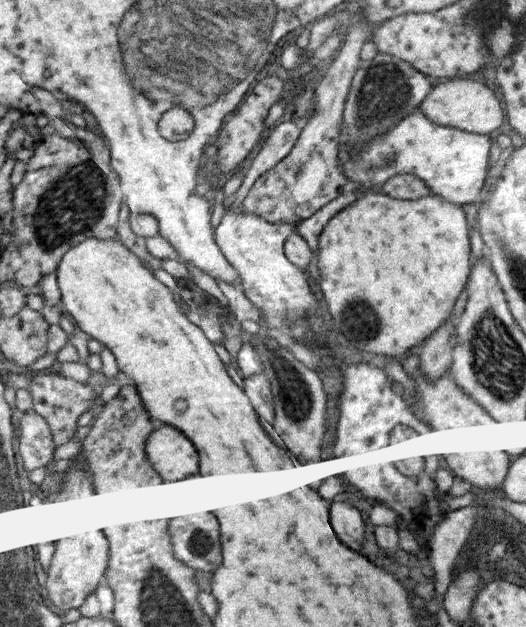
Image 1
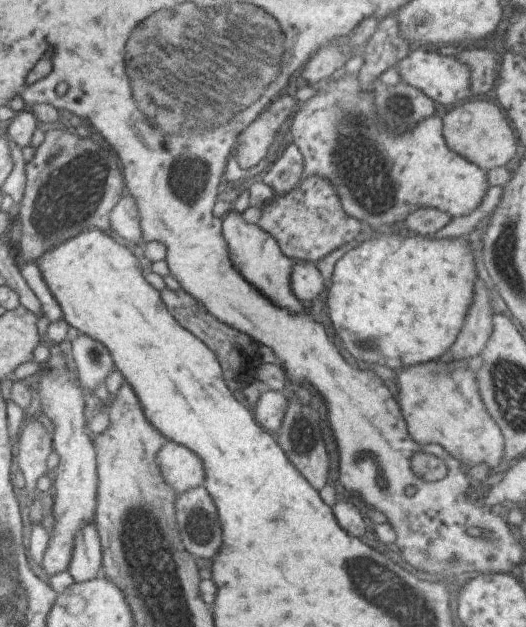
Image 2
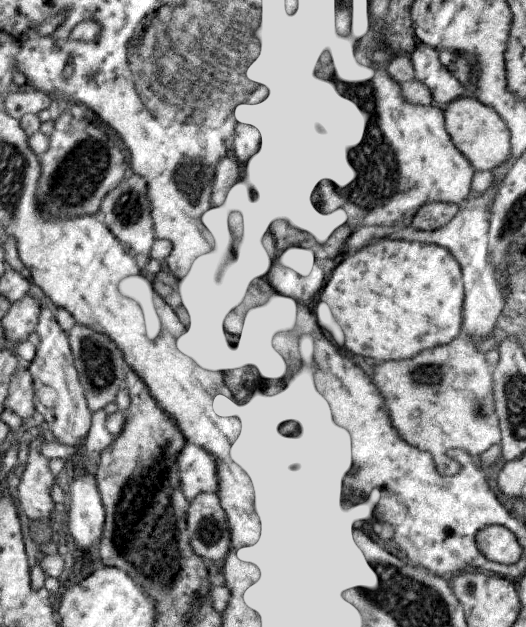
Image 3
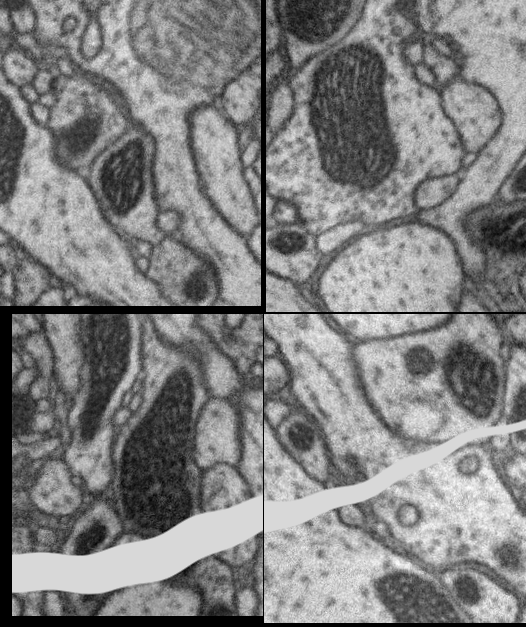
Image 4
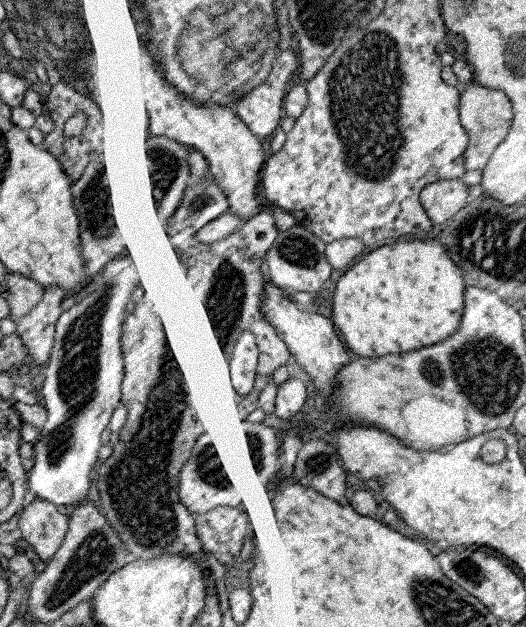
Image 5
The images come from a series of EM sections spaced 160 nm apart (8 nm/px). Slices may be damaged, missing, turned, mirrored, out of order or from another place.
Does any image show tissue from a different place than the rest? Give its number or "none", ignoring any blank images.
none

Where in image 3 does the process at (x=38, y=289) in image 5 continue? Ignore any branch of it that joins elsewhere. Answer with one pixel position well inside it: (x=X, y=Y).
(x=21, y=319)

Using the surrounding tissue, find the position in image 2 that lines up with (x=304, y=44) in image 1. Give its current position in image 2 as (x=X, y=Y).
(x=315, y=75)

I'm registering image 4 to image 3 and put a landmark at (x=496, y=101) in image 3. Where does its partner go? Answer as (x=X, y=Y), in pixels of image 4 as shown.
(x=494, y=84)

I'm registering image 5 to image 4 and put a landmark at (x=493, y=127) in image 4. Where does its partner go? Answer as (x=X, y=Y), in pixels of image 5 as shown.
(x=509, y=142)

